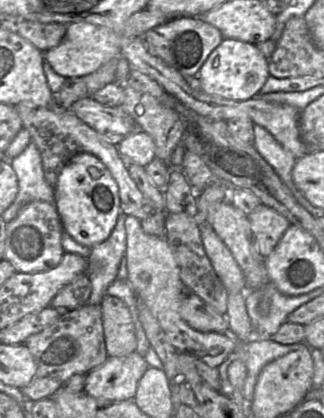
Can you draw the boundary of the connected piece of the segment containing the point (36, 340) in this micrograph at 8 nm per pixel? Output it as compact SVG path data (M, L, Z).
M86 304L61 313L60 317L42 331L30 335L24 342L37 365L28 385L21 388L27 399L38 401L52 397L75 374L87 374L102 365L107 358L102 312L99 304Z

